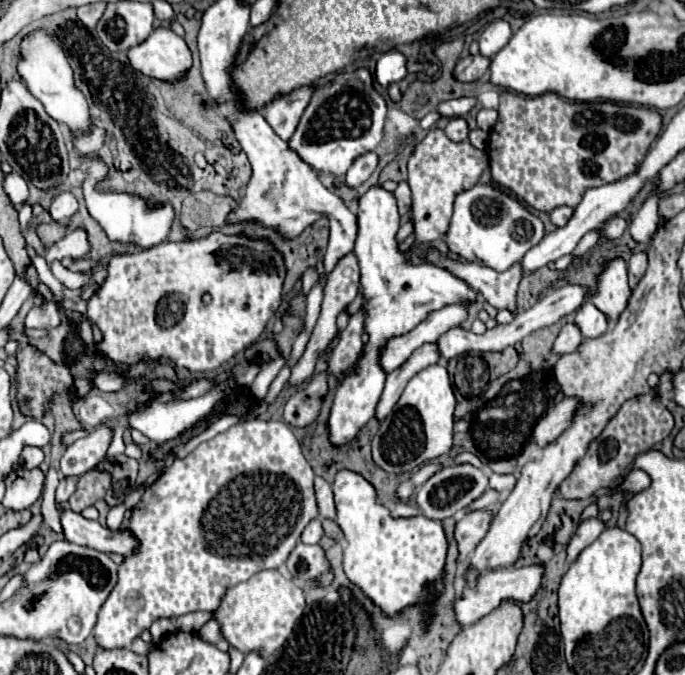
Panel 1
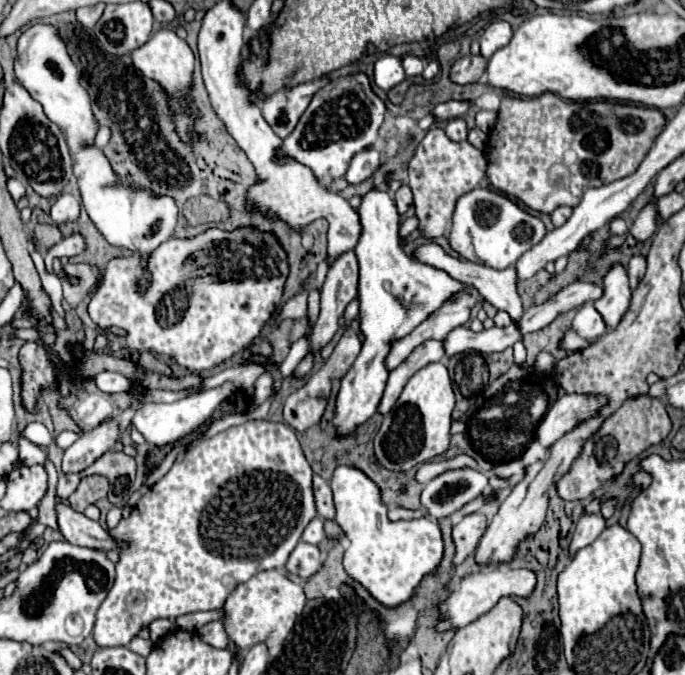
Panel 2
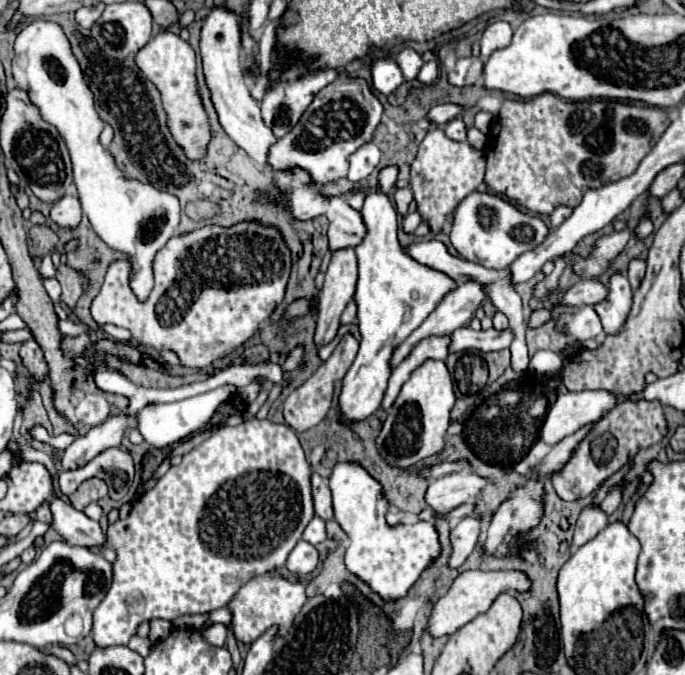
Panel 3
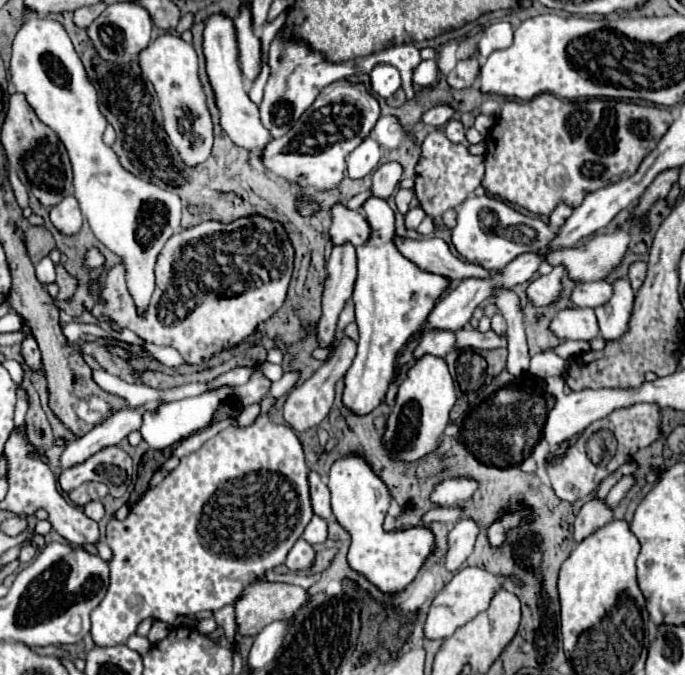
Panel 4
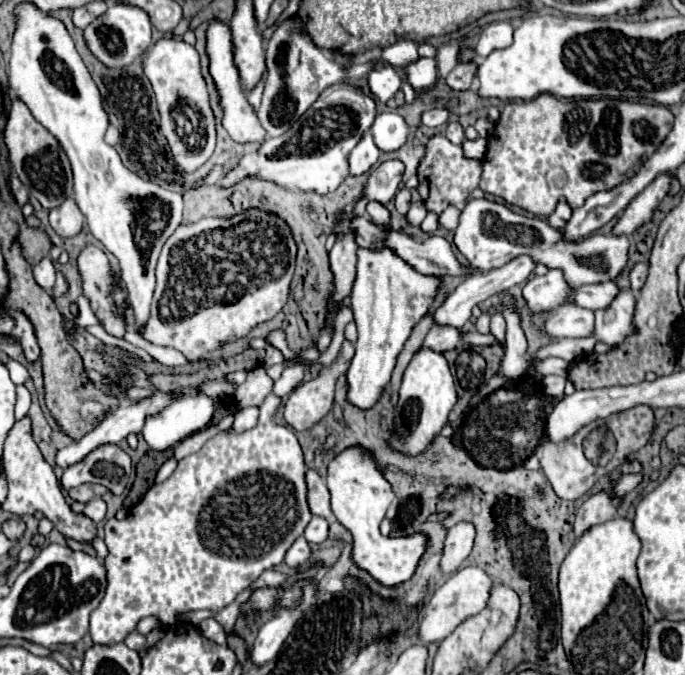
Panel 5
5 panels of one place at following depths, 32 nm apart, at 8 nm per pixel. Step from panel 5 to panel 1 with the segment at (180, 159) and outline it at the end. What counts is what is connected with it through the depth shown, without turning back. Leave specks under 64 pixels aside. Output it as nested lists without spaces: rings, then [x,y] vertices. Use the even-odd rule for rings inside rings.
[[[156,28],[146,42],[128,50],[130,64],[150,78],[176,82],[192,68],[192,52],[170,28]]]

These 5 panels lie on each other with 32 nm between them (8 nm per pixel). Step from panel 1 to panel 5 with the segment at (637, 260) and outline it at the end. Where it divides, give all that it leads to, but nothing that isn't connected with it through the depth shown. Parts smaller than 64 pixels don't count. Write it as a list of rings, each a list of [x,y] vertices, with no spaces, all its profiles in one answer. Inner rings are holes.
[[[636,264],[632,270],[630,270],[630,284],[632,284],[632,292],[638,294],[646,282],[646,276],[648,276],[648,266],[646,264]]]

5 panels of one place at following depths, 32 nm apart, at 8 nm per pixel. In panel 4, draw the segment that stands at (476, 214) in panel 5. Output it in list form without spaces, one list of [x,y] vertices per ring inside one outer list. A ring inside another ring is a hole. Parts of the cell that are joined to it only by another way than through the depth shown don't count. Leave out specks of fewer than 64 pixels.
[[[470,196],[458,208],[458,224],[452,230],[452,244],[472,264],[484,270],[502,270],[508,262],[524,252],[546,254],[554,230],[540,218],[530,218],[512,210],[506,202],[490,196]],[[596,234],[582,246],[562,248],[562,258],[544,258],[550,266],[564,266],[574,284],[598,282],[614,272],[626,254],[630,234]]]

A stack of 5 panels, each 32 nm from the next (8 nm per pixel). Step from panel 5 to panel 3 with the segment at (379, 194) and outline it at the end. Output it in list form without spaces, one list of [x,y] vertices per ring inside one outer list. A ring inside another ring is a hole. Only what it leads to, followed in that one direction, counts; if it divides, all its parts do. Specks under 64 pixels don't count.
[[[384,166],[378,172],[378,192],[380,194],[390,194],[398,180],[398,166]]]

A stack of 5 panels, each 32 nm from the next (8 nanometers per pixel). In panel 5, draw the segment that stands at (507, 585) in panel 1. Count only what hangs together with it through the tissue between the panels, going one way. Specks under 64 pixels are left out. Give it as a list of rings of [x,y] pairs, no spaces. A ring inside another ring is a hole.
[[[460,568],[440,588],[434,590],[430,602],[424,606],[424,616],[416,624],[418,638],[422,642],[444,640],[460,622],[464,622],[468,616],[478,614],[486,606],[490,596],[490,584],[492,584],[492,578],[480,568]]]

